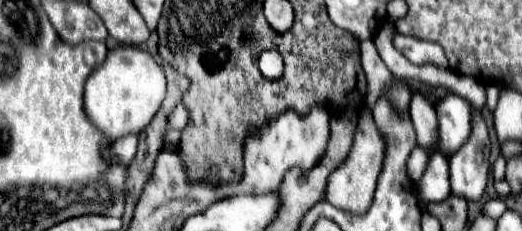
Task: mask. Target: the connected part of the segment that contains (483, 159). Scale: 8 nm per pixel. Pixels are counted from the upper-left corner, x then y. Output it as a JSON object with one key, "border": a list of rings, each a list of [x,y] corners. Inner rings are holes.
{"border":[[[472,108],[472,136],[468,136],[468,140],[464,142],[464,148],[458,148],[454,154],[448,156],[448,164],[450,164],[452,192],[466,200],[478,200],[484,194],[488,170],[490,170],[490,140],[488,140],[484,118],[478,108]]]}

